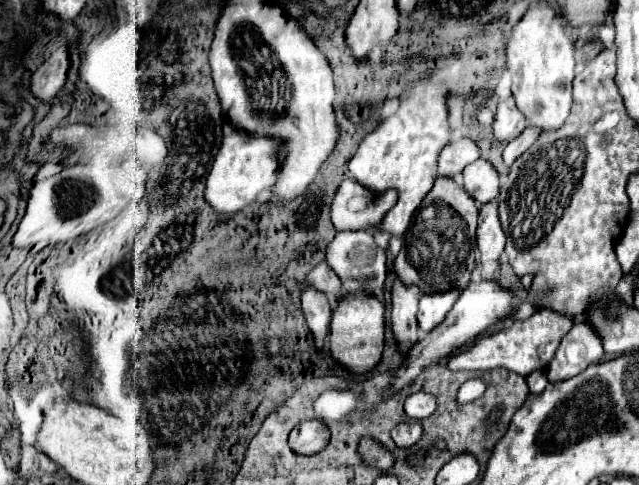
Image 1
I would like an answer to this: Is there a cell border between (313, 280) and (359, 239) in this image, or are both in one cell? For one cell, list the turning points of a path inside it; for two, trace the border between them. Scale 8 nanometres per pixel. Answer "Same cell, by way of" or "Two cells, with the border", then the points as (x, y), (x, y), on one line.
Two cells, with the border (325, 261), (340, 278), (344, 294)

